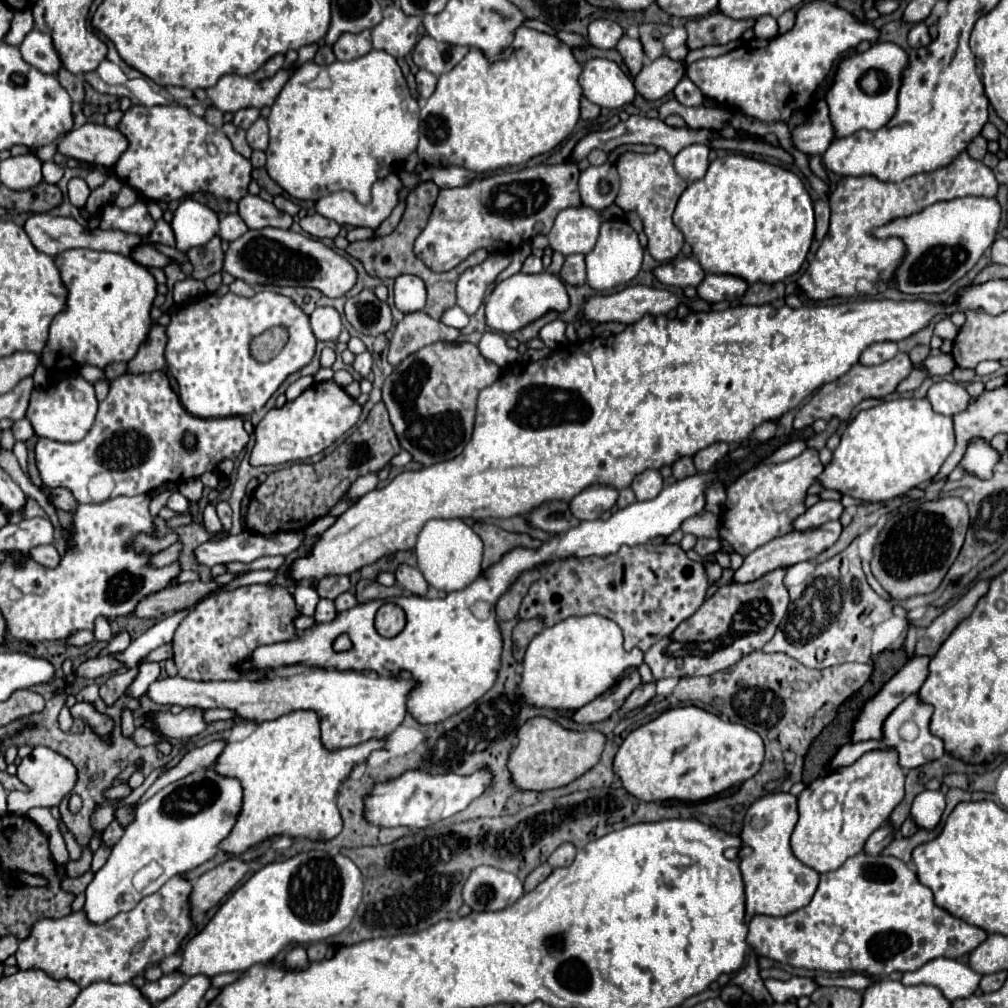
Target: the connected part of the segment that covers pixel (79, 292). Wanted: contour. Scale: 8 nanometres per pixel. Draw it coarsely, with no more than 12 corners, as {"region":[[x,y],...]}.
{"region":[[88,248],[54,260],[68,310],[46,370],[132,360],[158,284],[130,256]]}

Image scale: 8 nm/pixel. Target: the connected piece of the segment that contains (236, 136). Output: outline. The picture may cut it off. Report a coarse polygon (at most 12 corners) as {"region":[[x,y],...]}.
{"region":[[234,124],[222,130],[230,138],[234,150],[250,158],[252,148],[246,142],[246,132]]}

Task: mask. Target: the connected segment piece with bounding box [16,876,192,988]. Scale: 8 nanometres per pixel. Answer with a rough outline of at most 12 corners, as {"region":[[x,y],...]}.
{"region":[[174,876],[100,926],[36,922],[18,968],[80,988],[130,982],[190,932]]}

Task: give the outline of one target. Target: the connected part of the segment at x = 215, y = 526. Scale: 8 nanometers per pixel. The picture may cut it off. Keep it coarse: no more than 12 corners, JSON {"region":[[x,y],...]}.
{"region":[[212,504],[204,508],[204,528],[222,530],[220,518]]}

